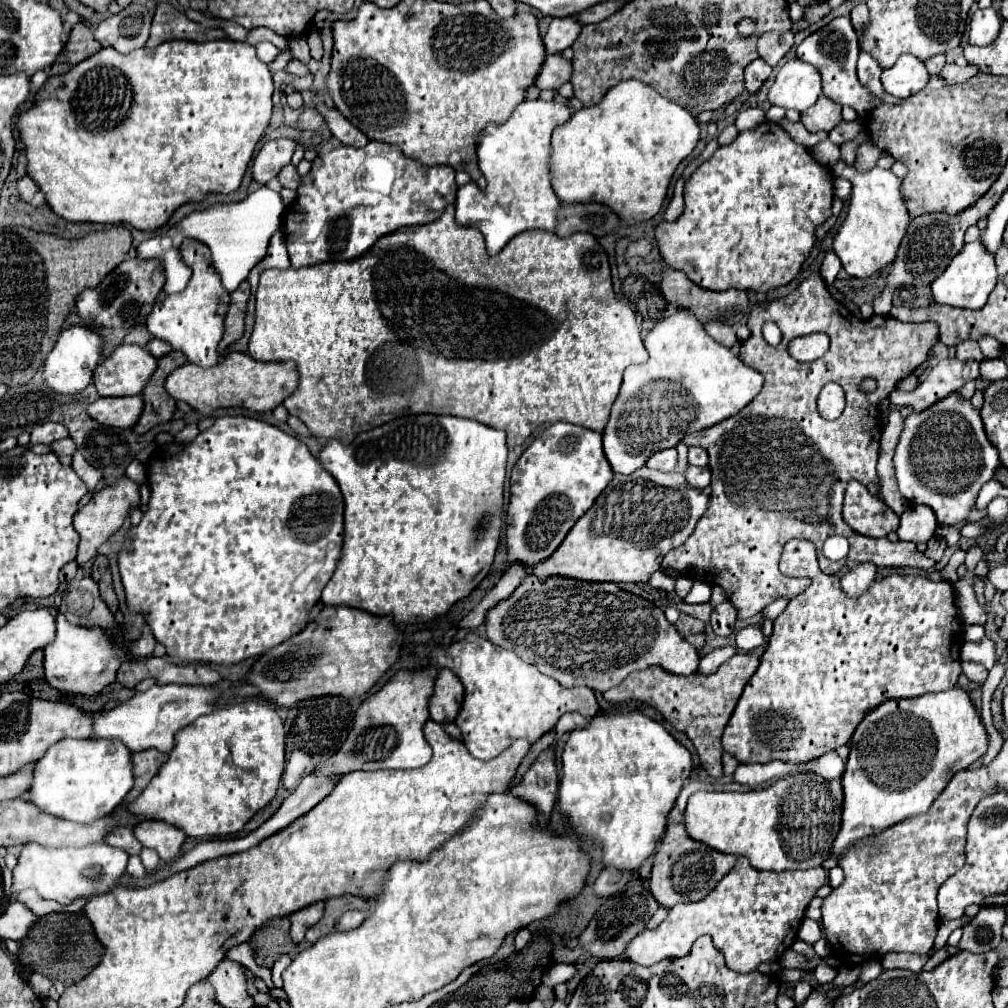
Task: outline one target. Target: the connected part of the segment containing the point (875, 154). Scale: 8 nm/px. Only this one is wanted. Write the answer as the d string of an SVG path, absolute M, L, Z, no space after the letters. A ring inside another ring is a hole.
M863 143L857 151L857 171L871 171L877 165L877 159L881 157L881 151L871 143Z

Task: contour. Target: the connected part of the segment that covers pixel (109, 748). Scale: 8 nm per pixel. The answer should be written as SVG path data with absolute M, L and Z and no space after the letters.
M61 739L59 743L51 745L37 761L33 787L29 789L29 799L37 803L43 811L49 811L61 819L69 819L75 823L91 823L101 819L105 813L113 813L117 805L125 799L125 795L133 787L133 763L131 751L117 739Z

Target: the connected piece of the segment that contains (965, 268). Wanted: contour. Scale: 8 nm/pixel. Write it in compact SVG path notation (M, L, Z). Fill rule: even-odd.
M981 239L967 243L957 257L949 263L949 267L931 283L933 299L941 305L951 305L951 307L965 307L965 309L981 309L987 303L989 293L993 291L997 283L997 269L995 269L995 259L993 255L985 249Z

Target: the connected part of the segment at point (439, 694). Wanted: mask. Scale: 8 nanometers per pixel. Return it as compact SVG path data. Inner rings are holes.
M441 669L435 681L435 693L429 703L431 719L441 725L453 723L457 719L461 705L463 705L461 681L449 669Z

